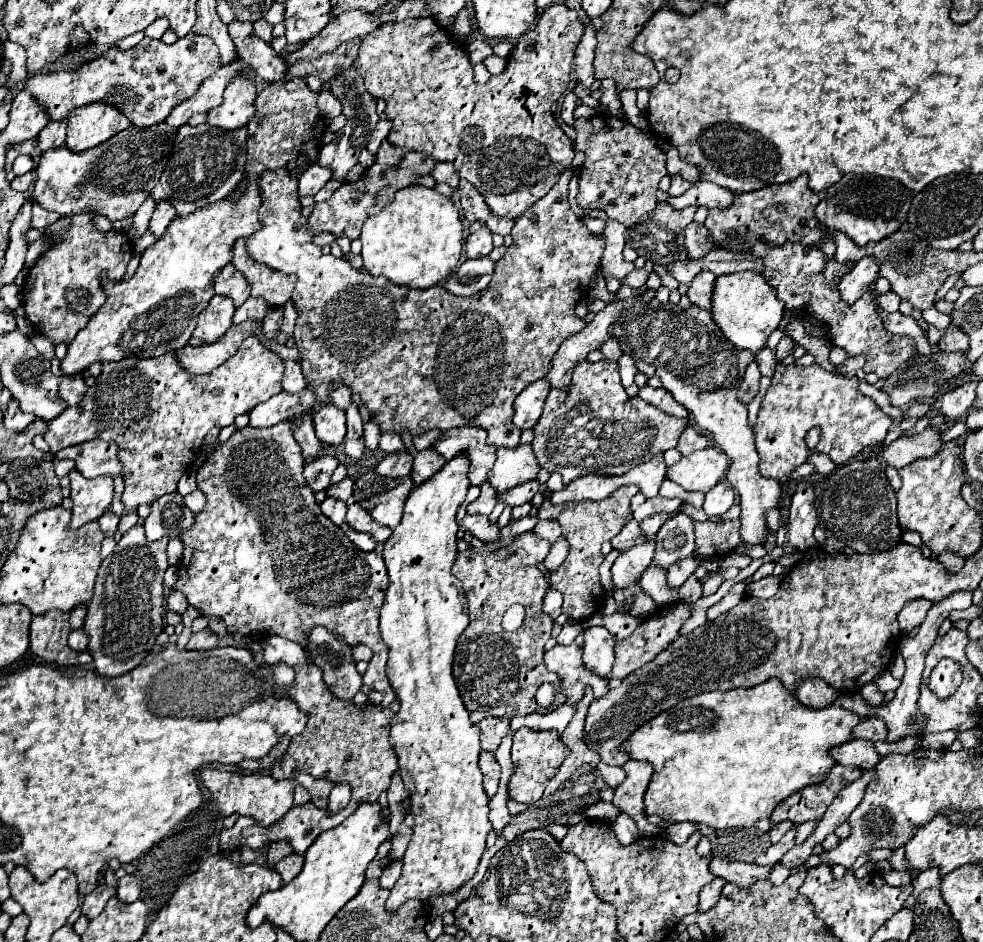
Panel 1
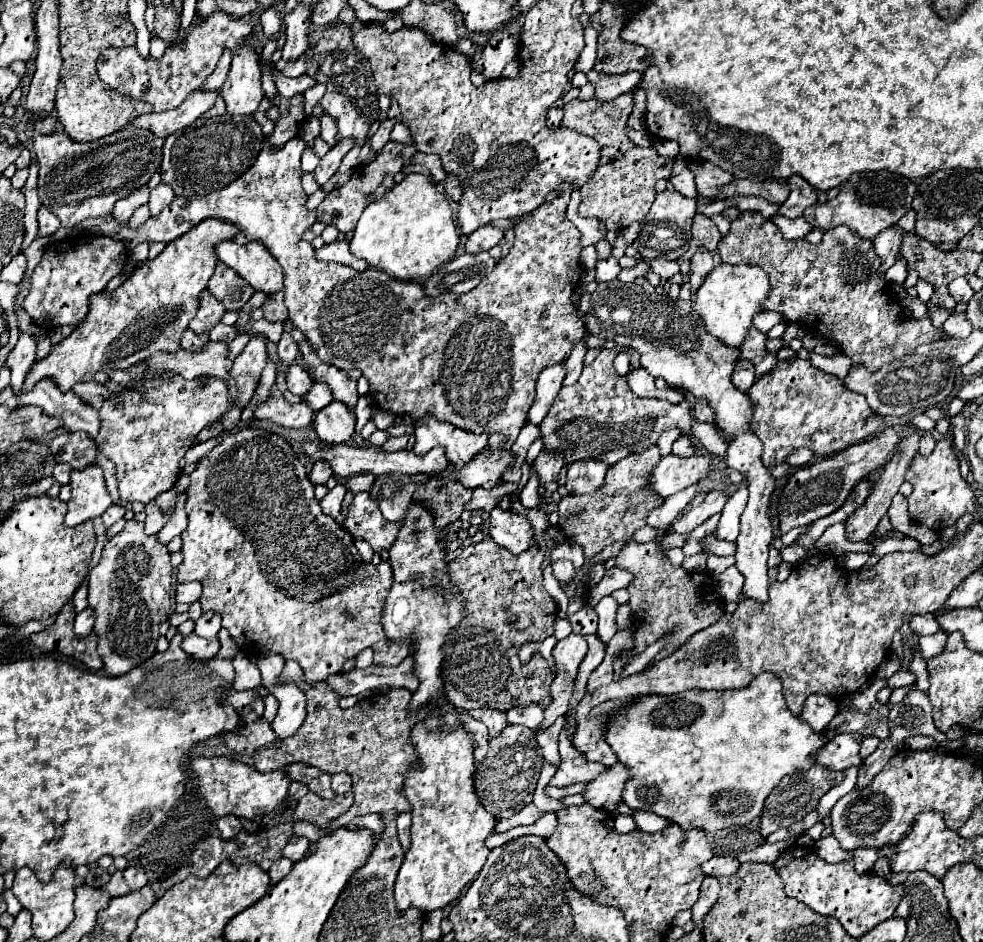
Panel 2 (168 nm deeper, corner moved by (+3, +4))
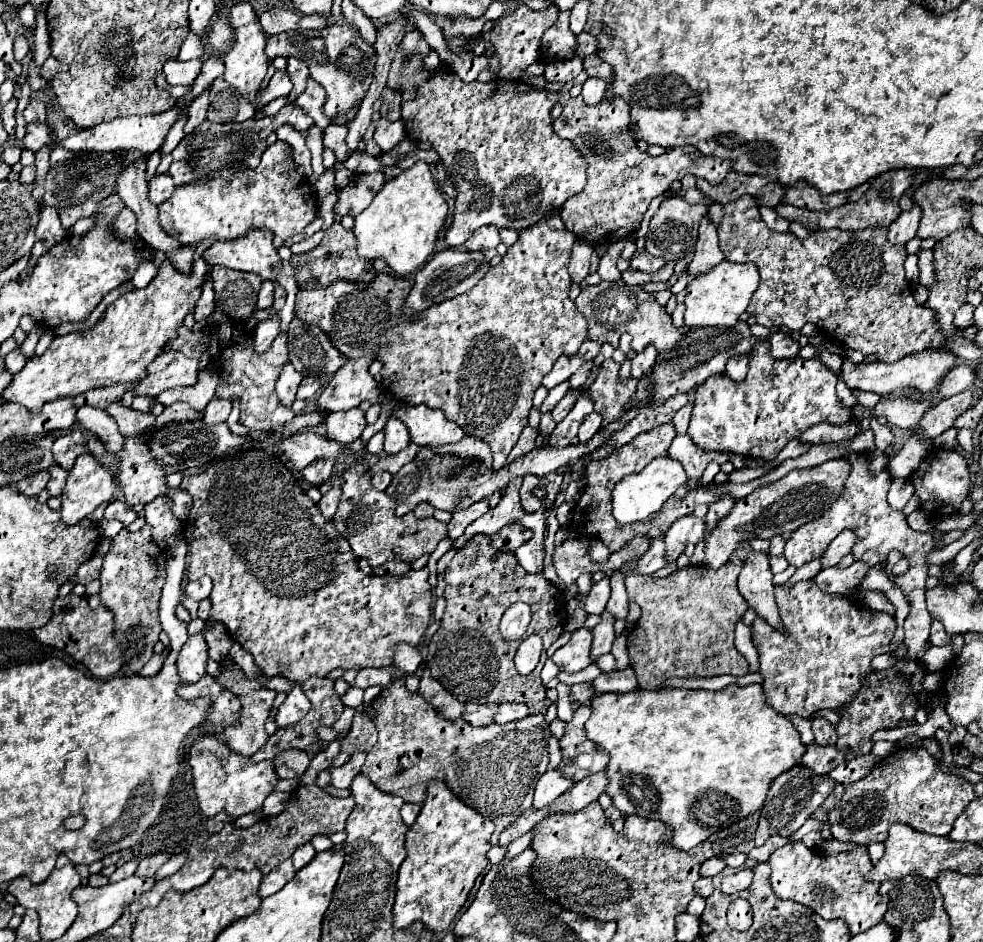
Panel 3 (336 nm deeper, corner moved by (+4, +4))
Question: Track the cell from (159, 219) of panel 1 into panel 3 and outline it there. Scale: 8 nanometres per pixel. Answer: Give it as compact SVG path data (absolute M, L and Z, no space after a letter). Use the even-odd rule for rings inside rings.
M161 174L161 176L153 176L149 180L149 200L159 206L163 204L175 190L175 184L173 180L167 176L167 174Z

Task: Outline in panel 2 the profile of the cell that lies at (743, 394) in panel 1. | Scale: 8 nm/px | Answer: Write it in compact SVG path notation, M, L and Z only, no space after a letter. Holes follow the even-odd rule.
M738 360L734 372L732 372L732 382L738 390L746 392L756 380L756 374L754 374L754 364L750 364L750 360Z

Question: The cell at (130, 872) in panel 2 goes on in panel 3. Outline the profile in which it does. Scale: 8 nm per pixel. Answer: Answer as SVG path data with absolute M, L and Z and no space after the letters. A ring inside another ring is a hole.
M155 854L155 856L147 856L139 862L139 868L135 870L135 876L139 878L147 878L147 876L155 876L155 872L167 862L169 854Z

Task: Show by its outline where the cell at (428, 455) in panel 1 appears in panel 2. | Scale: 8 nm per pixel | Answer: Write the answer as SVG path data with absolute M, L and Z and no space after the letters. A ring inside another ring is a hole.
M430 476L430 480L426 484L420 484L414 492L414 500L424 502L426 508L432 508L430 512L434 512L434 522L438 528L444 528L450 522L458 520L470 496L470 490L448 480L448 476Z

